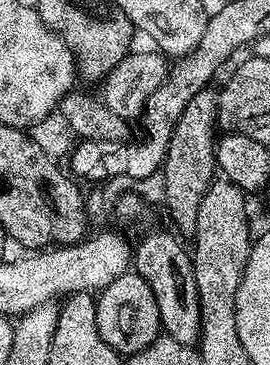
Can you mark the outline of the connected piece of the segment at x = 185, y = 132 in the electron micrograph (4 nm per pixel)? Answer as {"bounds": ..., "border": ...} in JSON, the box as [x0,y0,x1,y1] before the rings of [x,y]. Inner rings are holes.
{"bounds":[161,87,218,238],"border":[[[211,87],[203,88],[192,101],[189,101],[173,135],[169,139],[166,161],[161,168],[163,175],[163,197],[173,221],[174,230],[182,237],[192,238],[197,229],[197,212],[201,197],[207,192],[208,185],[214,182],[217,171],[215,165],[215,144],[217,142],[218,94]]]}

